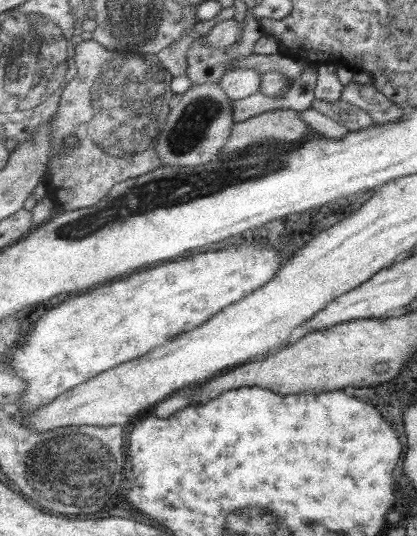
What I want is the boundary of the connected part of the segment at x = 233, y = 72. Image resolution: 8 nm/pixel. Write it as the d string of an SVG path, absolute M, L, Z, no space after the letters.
M231 69L220 81L231 99L245 99L260 91L262 73L256 69Z

